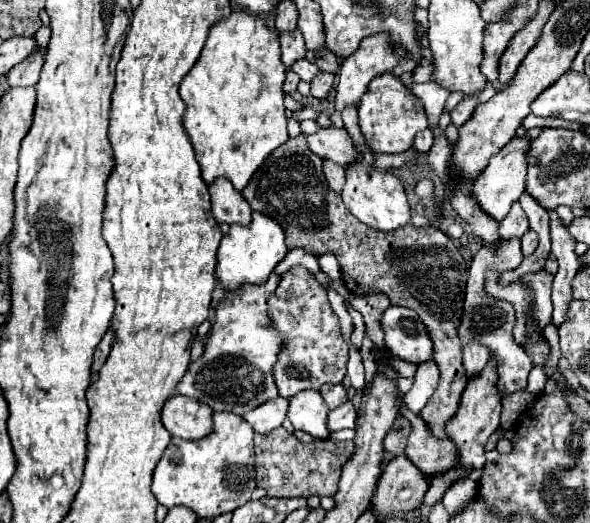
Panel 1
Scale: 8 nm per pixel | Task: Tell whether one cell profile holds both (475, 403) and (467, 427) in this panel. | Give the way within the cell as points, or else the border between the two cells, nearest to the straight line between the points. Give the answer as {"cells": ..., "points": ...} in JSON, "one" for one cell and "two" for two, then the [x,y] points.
{"cells":"one","points":[[470,412]]}

